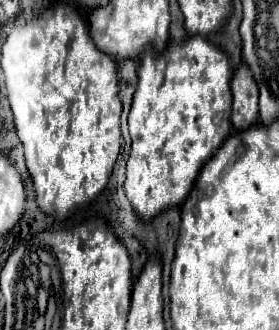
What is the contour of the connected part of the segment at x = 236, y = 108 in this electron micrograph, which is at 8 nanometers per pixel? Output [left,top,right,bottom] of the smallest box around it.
[231,62,259,130]

